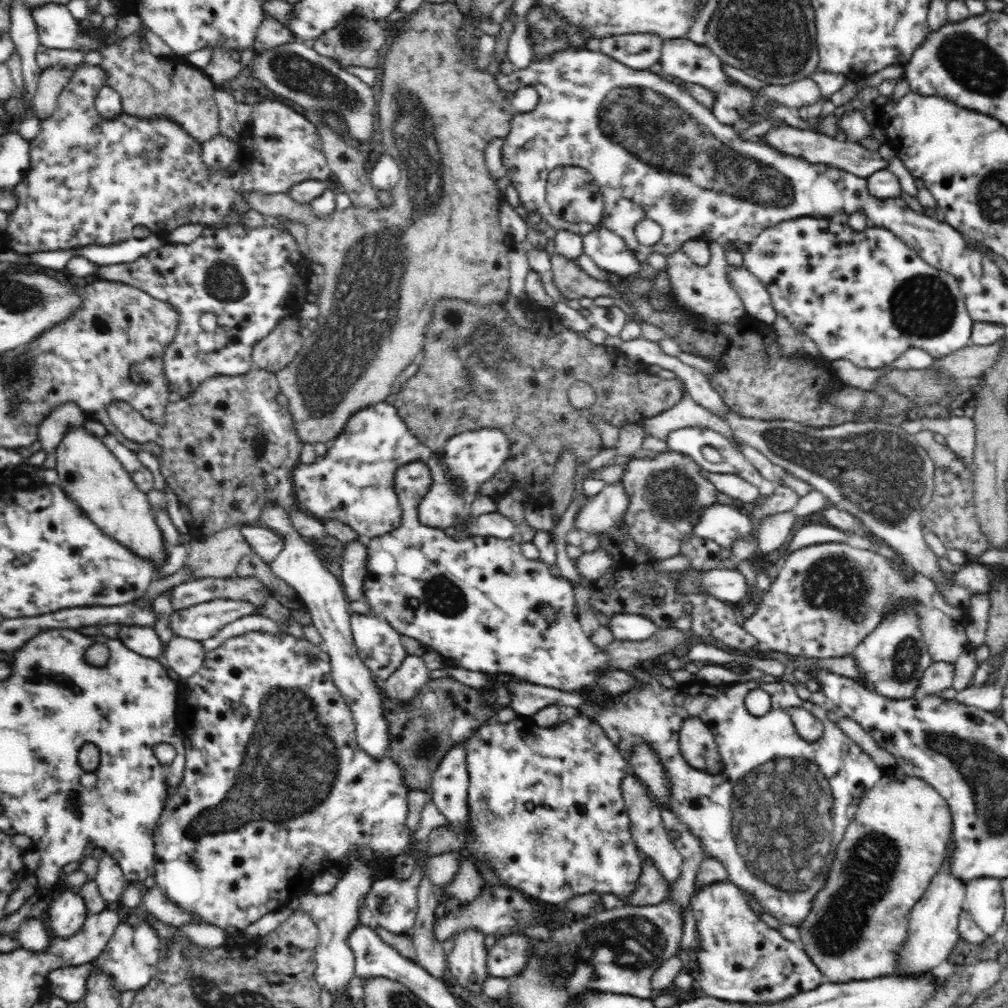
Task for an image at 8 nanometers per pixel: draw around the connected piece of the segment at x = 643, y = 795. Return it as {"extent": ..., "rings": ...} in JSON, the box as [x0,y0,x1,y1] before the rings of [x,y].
{"extent":[622,774,683,899],"rings":[[[628,774],[622,781],[622,795],[624,798],[625,807],[627,808],[627,815],[630,821],[630,830],[633,839],[636,841],[639,850],[643,850],[656,867],[662,873],[662,876],[668,880],[670,885],[670,892],[668,892],[668,899],[673,891],[675,880],[678,880],[681,875],[681,868],[683,863],[683,856],[678,852],[674,846],[670,835],[664,828],[661,808],[658,807],[650,798],[648,790],[644,789],[644,783],[640,784],[636,780],[636,775]]]}

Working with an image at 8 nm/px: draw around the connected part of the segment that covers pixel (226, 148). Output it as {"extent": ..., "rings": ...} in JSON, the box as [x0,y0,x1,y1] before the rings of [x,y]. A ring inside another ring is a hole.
{"extent":[201,133,241,169],"rings":[[[218,133],[210,140],[201,144],[202,159],[208,165],[208,169],[225,169],[237,158],[241,144]]]}

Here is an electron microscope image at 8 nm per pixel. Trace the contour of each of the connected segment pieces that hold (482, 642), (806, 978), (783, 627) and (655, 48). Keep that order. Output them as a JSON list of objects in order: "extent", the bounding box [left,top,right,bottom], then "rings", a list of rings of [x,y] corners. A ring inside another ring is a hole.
[{"extent":[363,461,612,707],"rings":[[[414,461],[404,466],[398,467],[395,472],[395,491],[399,500],[400,507],[402,509],[401,523],[398,528],[395,528],[392,532],[386,533],[382,536],[372,537],[367,544],[367,569],[365,581],[363,584],[364,601],[368,603],[371,614],[380,614],[384,616],[386,620],[404,636],[410,636],[410,638],[416,638],[430,650],[434,650],[439,653],[442,658],[450,666],[456,666],[457,668],[469,669],[472,672],[478,672],[486,675],[510,675],[514,676],[516,681],[524,681],[525,683],[546,686],[560,690],[562,692],[583,692],[587,696],[587,701],[590,703],[596,703],[603,707],[608,701],[612,700],[612,695],[604,695],[596,689],[598,680],[602,678],[602,675],[612,672],[610,669],[610,656],[604,653],[604,650],[597,647],[590,641],[590,637],[582,631],[578,616],[574,613],[574,587],[572,583],[562,576],[554,577],[548,571],[548,567],[545,562],[540,560],[532,560],[526,558],[521,551],[521,545],[513,542],[511,538],[501,539],[494,536],[478,536],[472,535],[465,539],[454,539],[450,537],[444,529],[434,528],[426,526],[420,519],[418,519],[418,504],[422,500],[422,496],[430,490],[430,484],[432,484],[432,473],[430,468],[424,463],[424,461]],[[542,604],[549,604],[555,611],[556,616],[553,621],[548,621],[540,611]],[[404,606],[412,606],[414,612],[416,612],[416,618],[414,622],[410,624],[404,624],[398,620],[398,612],[404,608]]]},{"extent":[690,880,822,1004],"rings":[[[729,880],[706,884],[693,891],[690,907],[699,940],[699,949],[694,952],[693,957],[700,970],[700,988],[712,998],[742,1004],[776,1004],[782,1000],[790,1000],[798,992],[818,988],[818,985],[822,984],[822,973],[803,947],[783,938],[779,930],[773,930],[759,919],[757,912],[748,905],[747,895],[745,890]]]},{"extent":[736,542,970,665],"rings":[[[828,542],[792,551],[780,562],[779,573],[772,579],[769,590],[765,592],[758,591],[757,573],[752,559],[741,560],[736,567],[750,586],[747,601],[757,602],[755,613],[744,620],[743,629],[752,636],[753,643],[761,646],[762,652],[777,651],[782,655],[816,660],[850,657],[866,636],[874,632],[874,628],[882,622],[882,618],[888,616],[890,608],[900,604],[900,600],[915,602],[919,629],[933,662],[954,665],[958,657],[970,649],[966,634],[967,611],[950,605],[944,595],[938,591],[936,583],[922,573],[910,570],[904,577],[892,567],[890,559],[870,549],[854,548],[846,543]]]},{"extent":[600,34,663,70],"rings":[[[618,34],[600,40],[602,53],[636,70],[648,70],[660,60],[663,42],[656,34]]]}]

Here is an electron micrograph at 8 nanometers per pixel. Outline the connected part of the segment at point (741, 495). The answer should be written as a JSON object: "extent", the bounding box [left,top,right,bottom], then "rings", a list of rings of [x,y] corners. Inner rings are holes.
{"extent":[701,471,761,502],"rings":[[[702,471],[701,476],[707,478],[718,491],[737,498],[742,502],[756,502],[761,497],[759,488],[735,474],[718,474],[715,472]]]}

